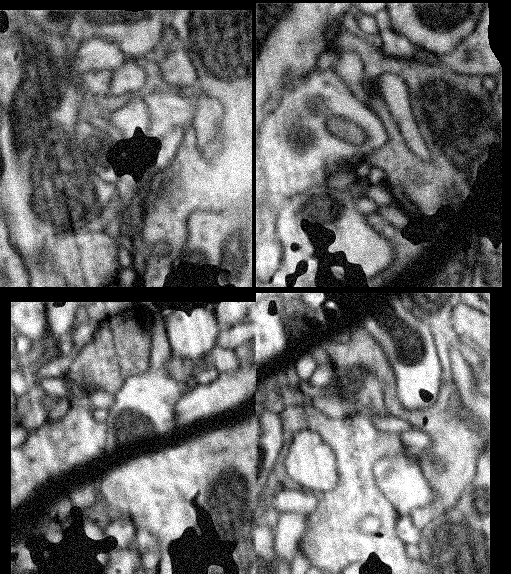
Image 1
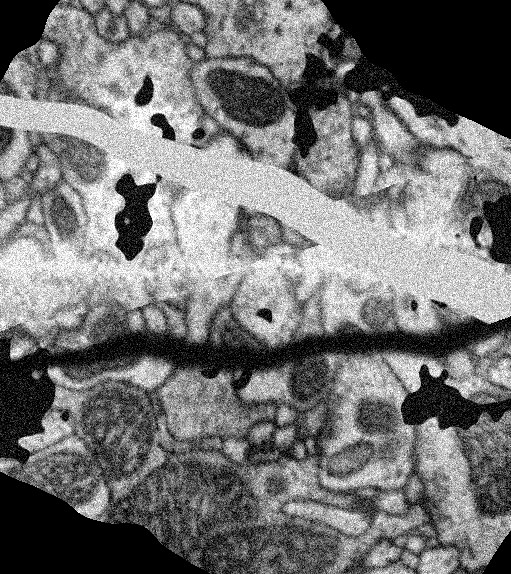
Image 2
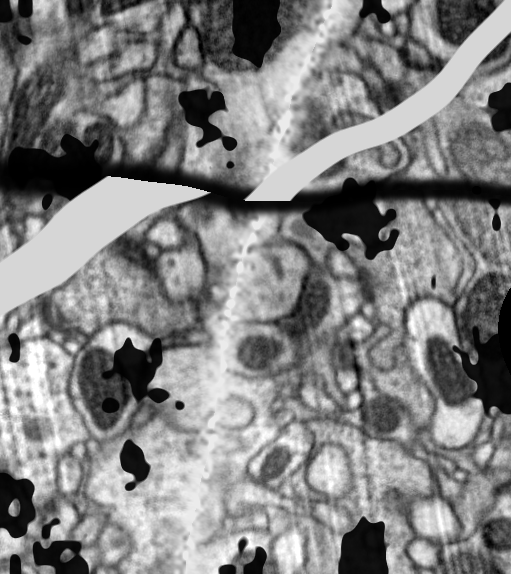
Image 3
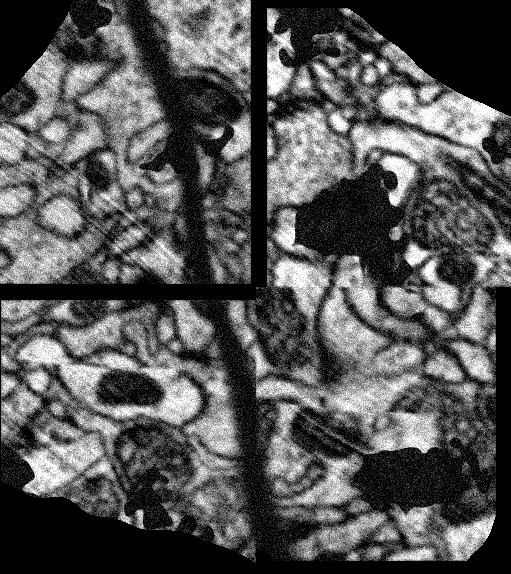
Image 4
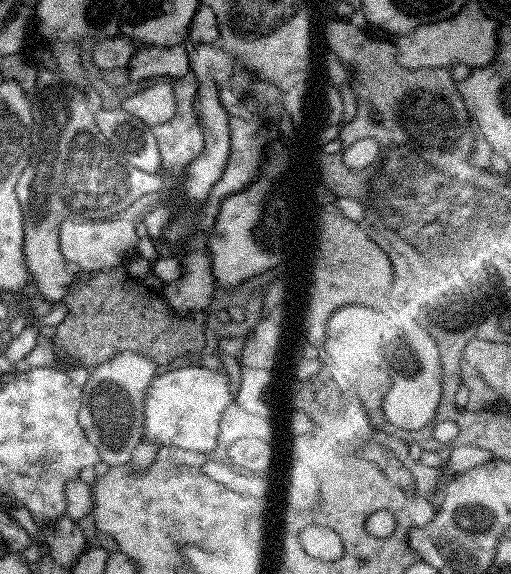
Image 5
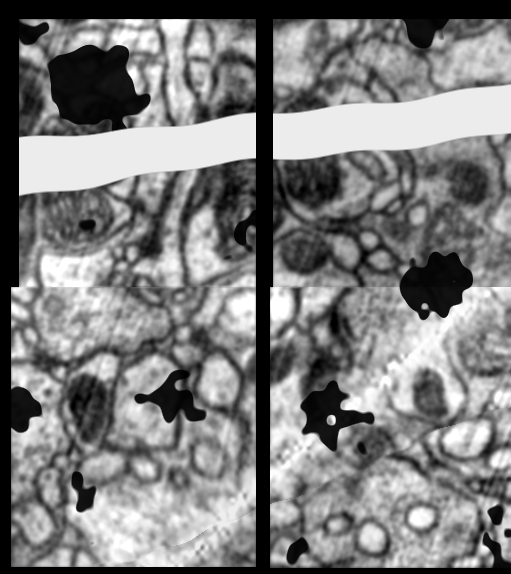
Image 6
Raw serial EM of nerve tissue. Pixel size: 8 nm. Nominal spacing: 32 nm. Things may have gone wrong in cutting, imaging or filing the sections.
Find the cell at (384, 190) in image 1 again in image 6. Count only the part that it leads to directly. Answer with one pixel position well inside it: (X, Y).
(370, 240)

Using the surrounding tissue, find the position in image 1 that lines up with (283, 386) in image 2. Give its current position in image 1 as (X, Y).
(345, 222)

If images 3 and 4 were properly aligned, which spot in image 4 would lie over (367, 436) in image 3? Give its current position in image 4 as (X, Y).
(73, 266)

